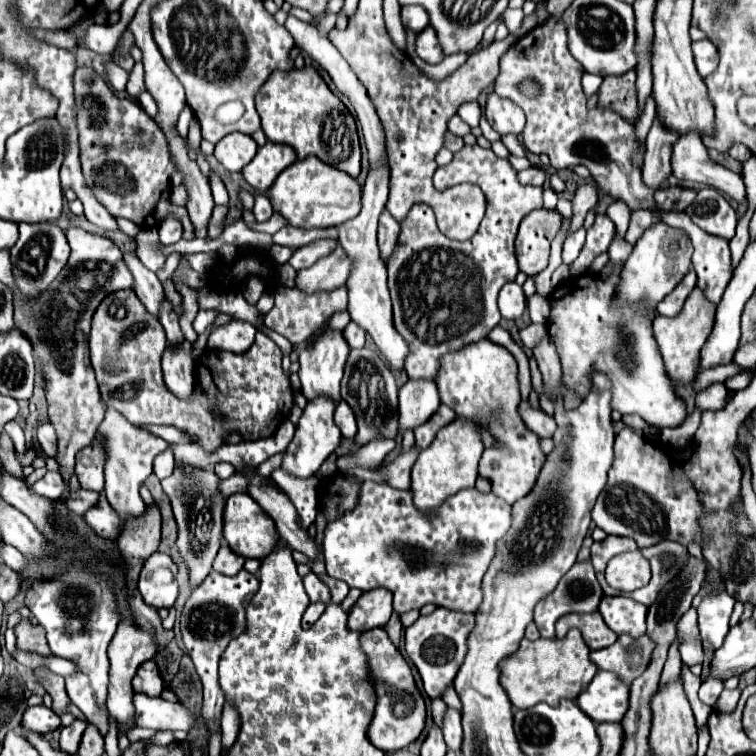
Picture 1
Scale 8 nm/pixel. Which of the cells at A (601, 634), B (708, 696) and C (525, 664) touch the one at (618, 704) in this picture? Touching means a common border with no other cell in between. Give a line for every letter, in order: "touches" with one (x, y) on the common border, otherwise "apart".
A: apart
B: apart
C: touches (587, 685)

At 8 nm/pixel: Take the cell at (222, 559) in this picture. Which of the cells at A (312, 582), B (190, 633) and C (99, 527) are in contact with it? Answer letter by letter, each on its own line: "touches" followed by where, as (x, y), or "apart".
A: apart
B: touches (227, 574)
C: apart

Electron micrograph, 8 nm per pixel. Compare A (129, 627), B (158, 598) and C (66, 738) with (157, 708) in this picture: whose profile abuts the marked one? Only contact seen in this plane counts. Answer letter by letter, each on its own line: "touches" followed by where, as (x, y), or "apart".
A: touches (134, 709)
B: apart
C: apart

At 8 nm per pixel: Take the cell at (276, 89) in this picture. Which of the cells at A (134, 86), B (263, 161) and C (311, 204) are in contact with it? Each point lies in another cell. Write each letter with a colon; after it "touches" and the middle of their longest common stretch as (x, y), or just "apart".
A: apart
B: touches (284, 144)
C: touches (328, 164)

